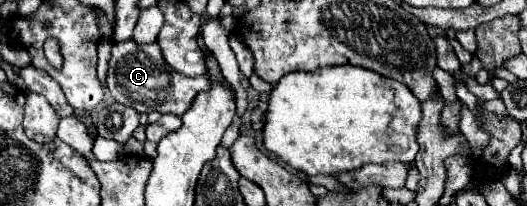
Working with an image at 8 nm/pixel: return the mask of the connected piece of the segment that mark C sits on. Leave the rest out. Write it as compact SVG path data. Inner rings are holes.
M133 40L127 42L117 42L113 44L111 60L109 60L109 74L107 74L107 88L111 90L113 98L123 104L131 106L137 112L161 112L161 114L175 114L183 116L197 94L207 92L211 88L209 76L197 76L197 78L187 78L177 74L163 58L159 44L147 44L139 46Z

